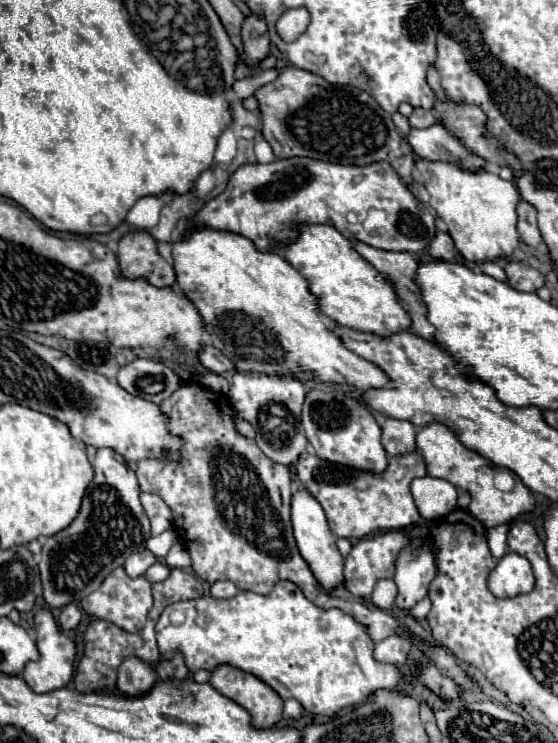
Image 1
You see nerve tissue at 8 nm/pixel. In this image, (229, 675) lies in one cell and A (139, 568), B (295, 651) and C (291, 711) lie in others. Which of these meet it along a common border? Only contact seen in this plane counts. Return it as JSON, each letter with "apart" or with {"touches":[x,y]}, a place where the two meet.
{"A":"apart","B":{"touches":[253,675]},"C":{"touches":[282,709]}}

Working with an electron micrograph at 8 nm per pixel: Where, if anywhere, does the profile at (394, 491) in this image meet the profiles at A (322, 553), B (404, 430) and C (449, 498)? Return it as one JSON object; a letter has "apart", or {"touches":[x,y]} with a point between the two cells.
{"A":{"touches":[322,510]},"B":{"touches":[402,455]},"C":{"touches":[413,496]}}

